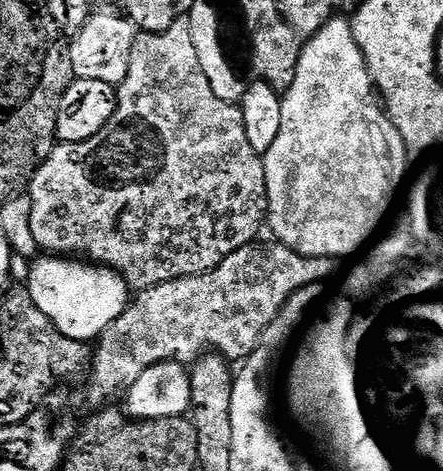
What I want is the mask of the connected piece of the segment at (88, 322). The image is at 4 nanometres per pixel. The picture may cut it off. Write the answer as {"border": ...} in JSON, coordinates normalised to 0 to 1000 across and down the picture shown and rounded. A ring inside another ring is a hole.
{"border":[[[165,546],[81,548],[70,558],[56,607],[70,620],[84,656],[93,656],[93,665],[102,665],[102,673],[111,673],[117,690],[147,715],[176,728],[203,730],[221,722],[291,641],[289,605],[266,577]]]}

